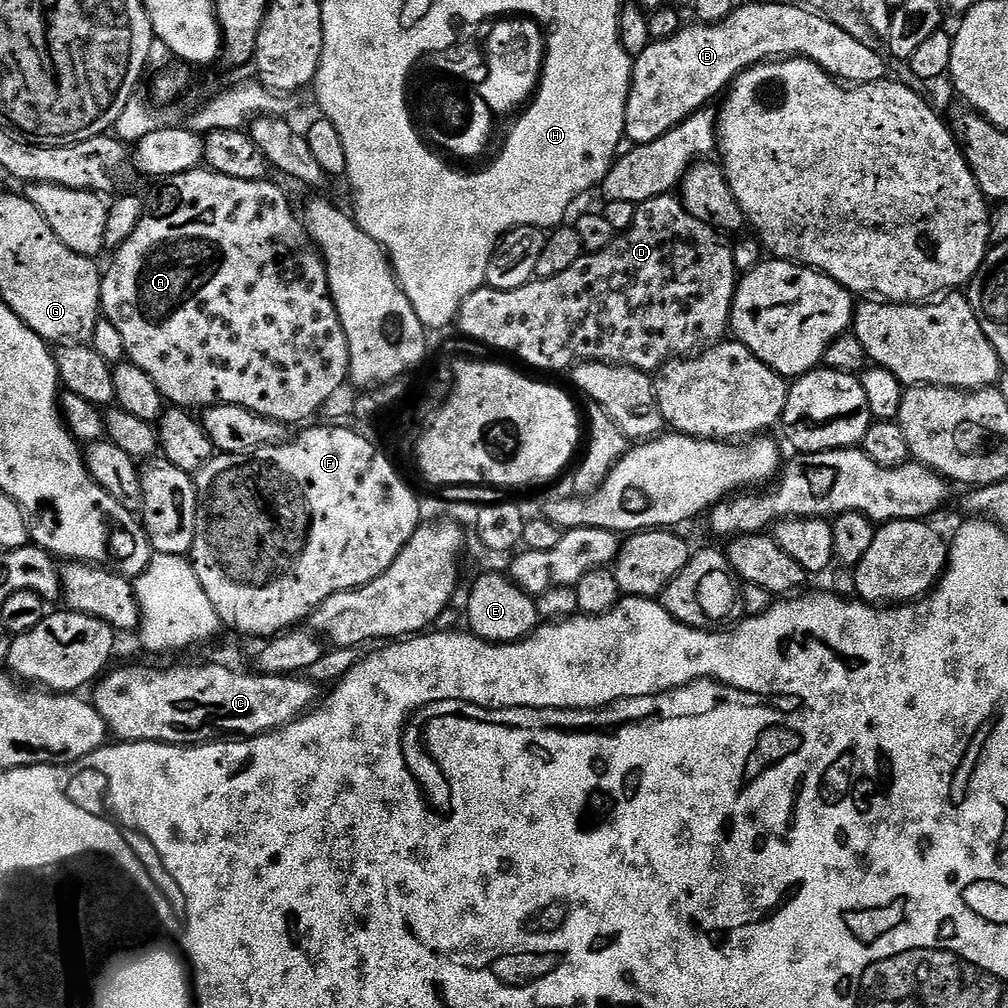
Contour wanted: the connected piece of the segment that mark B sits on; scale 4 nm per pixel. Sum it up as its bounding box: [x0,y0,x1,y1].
[624,2,885,145]

